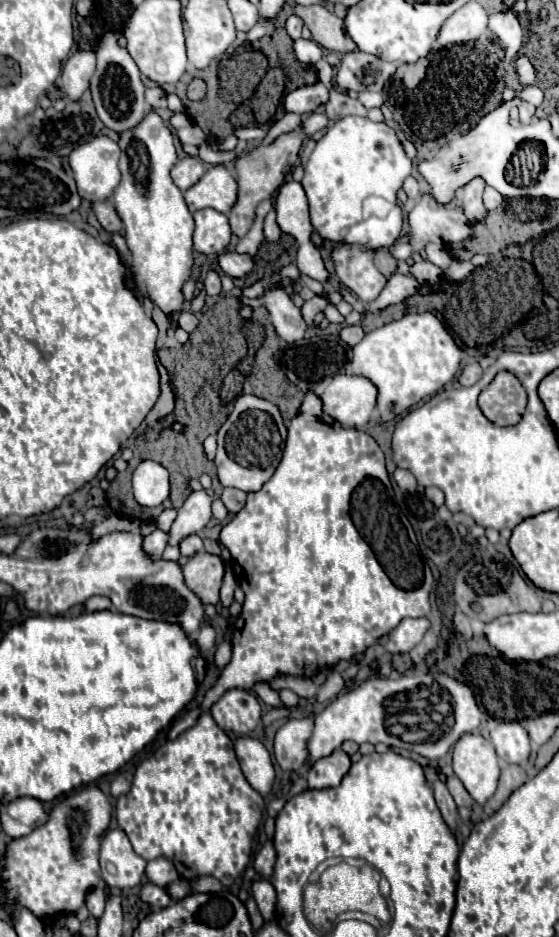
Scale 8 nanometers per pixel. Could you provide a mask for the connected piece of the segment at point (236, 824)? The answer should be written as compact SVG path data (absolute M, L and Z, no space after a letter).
M204 711L196 725L180 733L174 741L164 743L152 757L142 761L134 773L130 793L120 795L116 803L116 817L120 829L126 831L134 851L150 861L168 857L174 861L184 881L194 881L200 875L212 875L222 885L232 885L244 871L252 855L252 837L262 819L264 799L250 787L240 771L230 735L216 725L210 711Z

